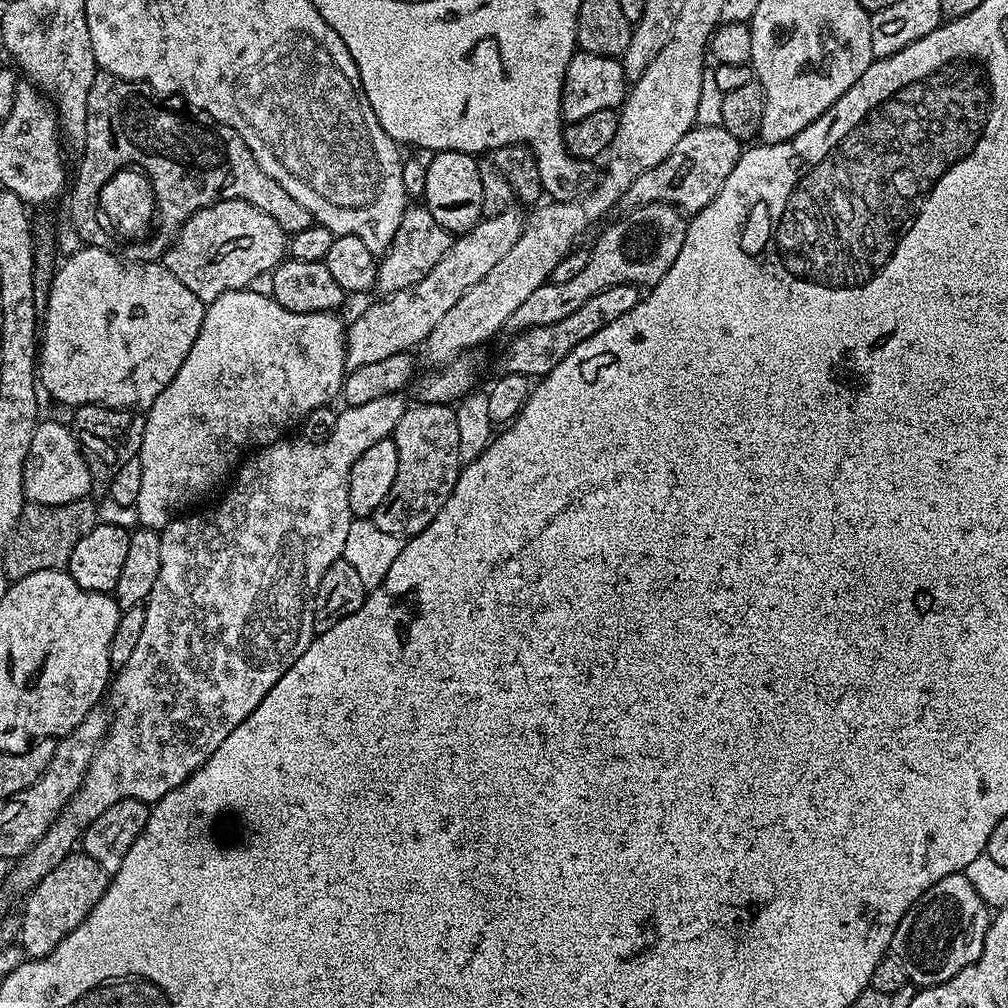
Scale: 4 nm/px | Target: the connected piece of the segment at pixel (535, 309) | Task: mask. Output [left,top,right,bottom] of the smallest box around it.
[507,204,688,330]

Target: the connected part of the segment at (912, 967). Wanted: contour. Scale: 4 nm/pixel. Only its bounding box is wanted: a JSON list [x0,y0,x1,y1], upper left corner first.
[894,874,990,986]

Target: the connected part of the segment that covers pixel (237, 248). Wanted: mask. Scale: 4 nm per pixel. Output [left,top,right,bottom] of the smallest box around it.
[162,200,286,306]

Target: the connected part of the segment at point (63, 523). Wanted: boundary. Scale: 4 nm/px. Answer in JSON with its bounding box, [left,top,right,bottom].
[2,498,98,581]

